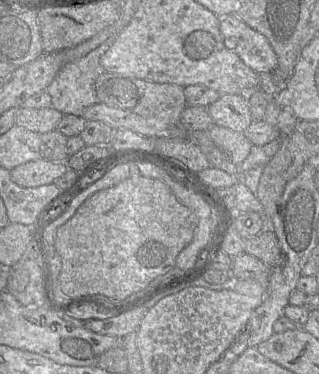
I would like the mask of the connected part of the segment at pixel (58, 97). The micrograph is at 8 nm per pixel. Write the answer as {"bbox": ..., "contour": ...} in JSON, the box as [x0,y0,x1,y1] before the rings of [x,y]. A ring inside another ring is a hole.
{"bbox":[46,34,118,115],"contour":[[[118,34],[111,35],[106,41],[97,48],[90,51],[87,55],[64,64],[53,81],[47,86],[46,91],[52,99],[52,107],[64,114],[82,115],[82,110],[98,102],[95,93],[95,81],[104,72],[100,65],[100,57],[110,48]]]}

